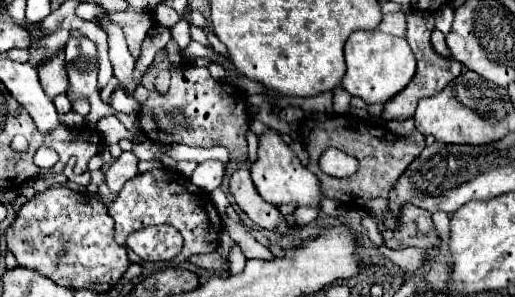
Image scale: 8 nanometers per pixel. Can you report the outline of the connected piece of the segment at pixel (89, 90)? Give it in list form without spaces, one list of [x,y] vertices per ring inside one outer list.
[[[70,38],[66,48],[66,70],[68,70],[68,80],[70,80],[70,98],[86,98],[92,106],[92,112],[88,114],[90,120],[98,120],[102,116],[114,114],[110,106],[106,106],[100,100],[98,94],[98,64],[96,64],[96,46],[88,38]]]

